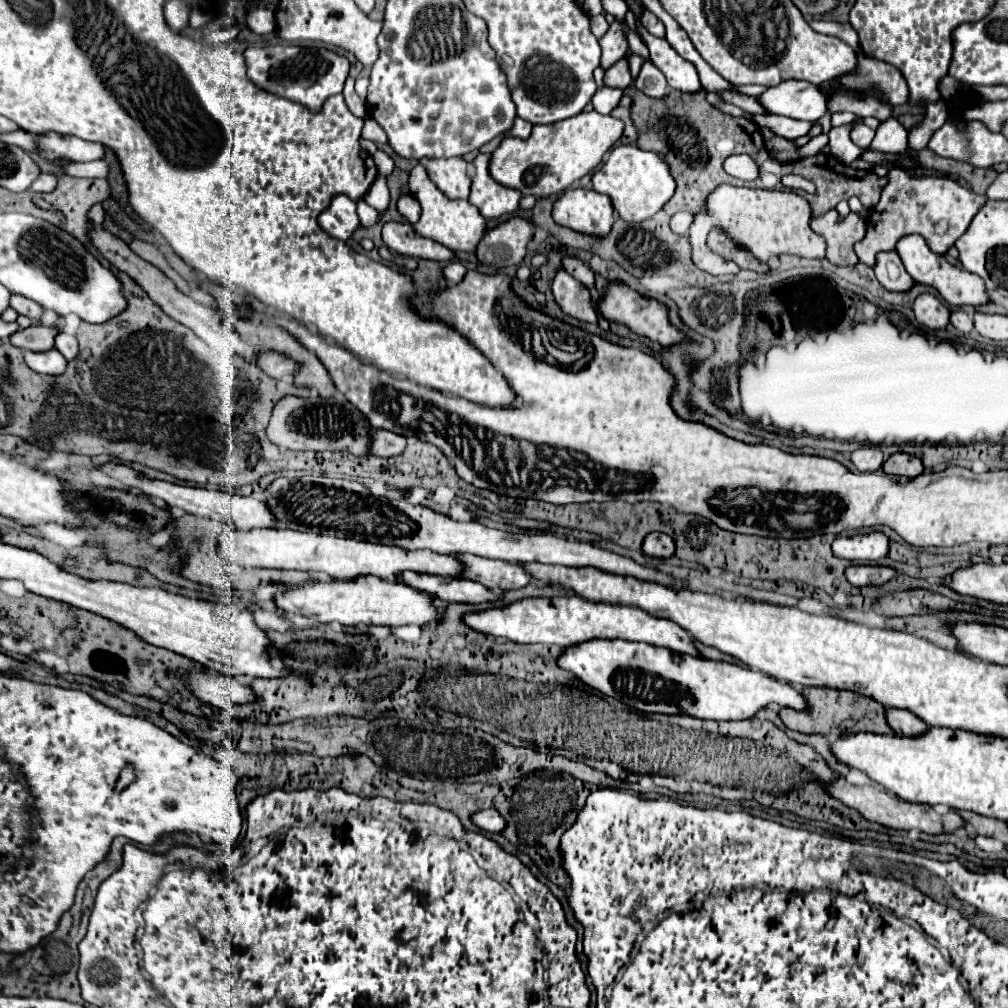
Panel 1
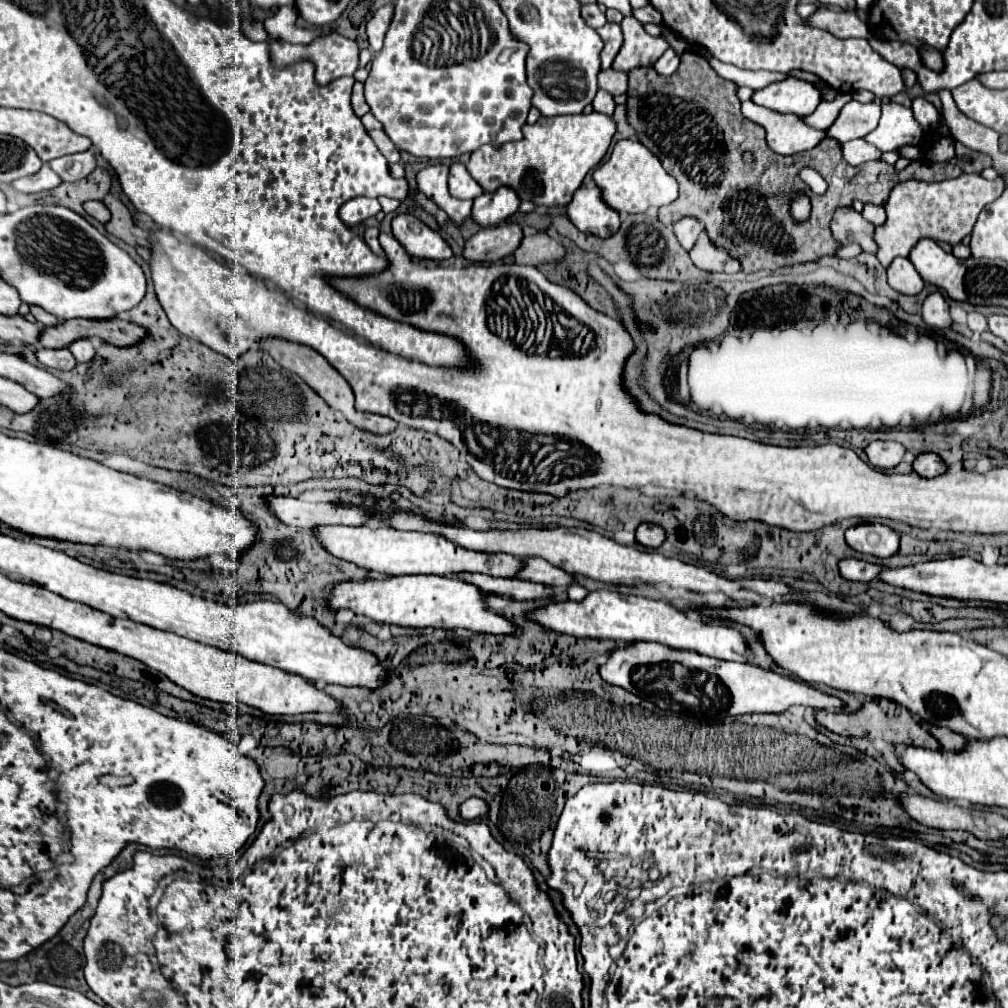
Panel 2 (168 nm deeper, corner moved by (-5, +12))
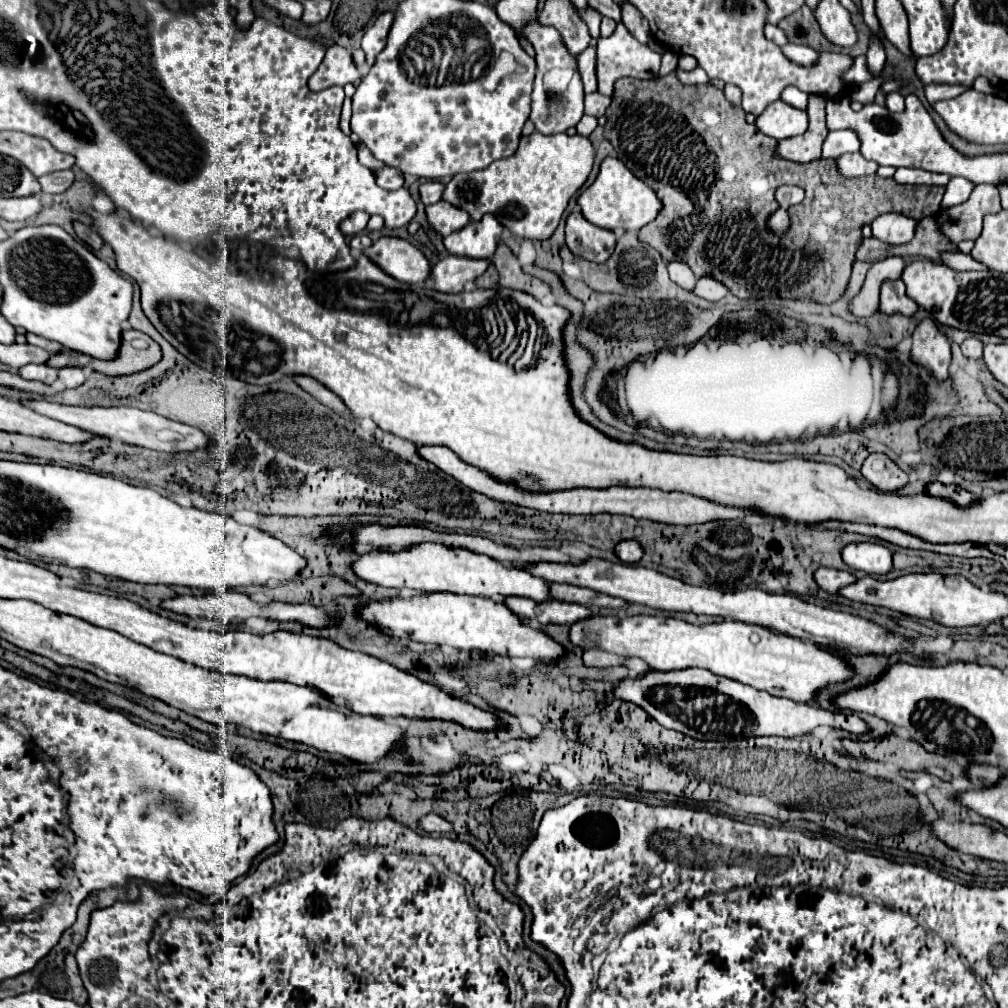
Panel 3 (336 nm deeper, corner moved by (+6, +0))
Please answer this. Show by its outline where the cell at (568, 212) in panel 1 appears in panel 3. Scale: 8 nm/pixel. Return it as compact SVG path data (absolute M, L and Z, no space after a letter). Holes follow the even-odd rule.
M572 212L566 218L566 244L576 256L590 262L604 262L612 254L616 238L610 230L590 224L580 212Z

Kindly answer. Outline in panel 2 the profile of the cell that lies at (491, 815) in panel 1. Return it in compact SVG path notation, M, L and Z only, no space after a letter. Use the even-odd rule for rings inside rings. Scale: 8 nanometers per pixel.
M469 798L459 806L459 814L463 820L475 820L487 814L487 804L479 798Z

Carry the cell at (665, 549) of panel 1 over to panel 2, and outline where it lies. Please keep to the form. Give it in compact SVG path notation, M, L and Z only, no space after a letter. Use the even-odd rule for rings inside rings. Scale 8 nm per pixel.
M641 524L637 528L637 542L645 548L659 548L665 540L665 532L657 524Z

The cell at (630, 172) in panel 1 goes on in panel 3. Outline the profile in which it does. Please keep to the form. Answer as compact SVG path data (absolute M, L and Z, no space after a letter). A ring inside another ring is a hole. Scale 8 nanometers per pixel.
M614 156L604 158L598 178L594 180L592 186L588 186L578 196L578 204L588 222L592 222L600 228L606 228L606 230L616 230L616 228L640 230L642 226L652 222L662 208L662 204L660 204L658 196L652 192L652 188L648 188L648 184L644 184L640 178L632 176L632 172L628 172L626 164Z

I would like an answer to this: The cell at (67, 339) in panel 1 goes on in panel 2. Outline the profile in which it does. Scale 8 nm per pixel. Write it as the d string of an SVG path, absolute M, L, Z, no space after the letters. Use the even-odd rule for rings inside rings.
M79 340L79 342L71 344L69 350L71 350L71 354L75 356L77 362L89 362L89 360L93 360L93 356L95 356L95 348L91 346L89 340Z

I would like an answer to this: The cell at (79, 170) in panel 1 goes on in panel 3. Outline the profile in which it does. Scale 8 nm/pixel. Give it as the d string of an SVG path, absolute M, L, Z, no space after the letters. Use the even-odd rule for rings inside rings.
M72 170L52 172L52 174L46 174L46 176L40 176L38 182L42 186L42 192L46 192L46 194L62 194L72 186L74 172Z

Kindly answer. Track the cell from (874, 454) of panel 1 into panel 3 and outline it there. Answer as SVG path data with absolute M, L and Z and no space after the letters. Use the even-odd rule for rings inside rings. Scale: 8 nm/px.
M870 454L864 460L860 472L868 482L884 492L894 492L908 482L908 474L886 454Z

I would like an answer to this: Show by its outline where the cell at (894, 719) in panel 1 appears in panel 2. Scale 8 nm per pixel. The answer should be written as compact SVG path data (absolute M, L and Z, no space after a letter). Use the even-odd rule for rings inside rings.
M929 728L933 732L933 736L937 736L937 740L943 744L943 748L953 750L953 752L961 752L967 746L965 736L959 736L947 728Z

